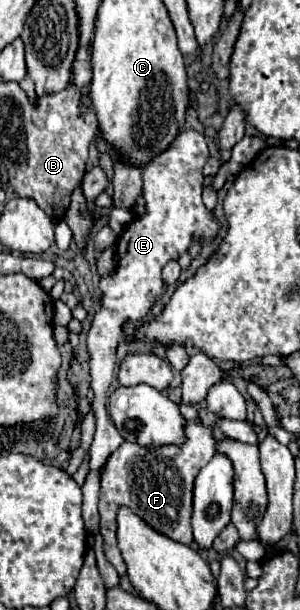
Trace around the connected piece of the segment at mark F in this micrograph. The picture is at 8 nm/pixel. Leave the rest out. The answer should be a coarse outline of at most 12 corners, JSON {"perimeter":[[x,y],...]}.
{"perimeter":[[214,429],[186,443],[122,443],[106,461],[100,535],[118,575],[116,513],[192,543],[192,487],[216,453]]}

